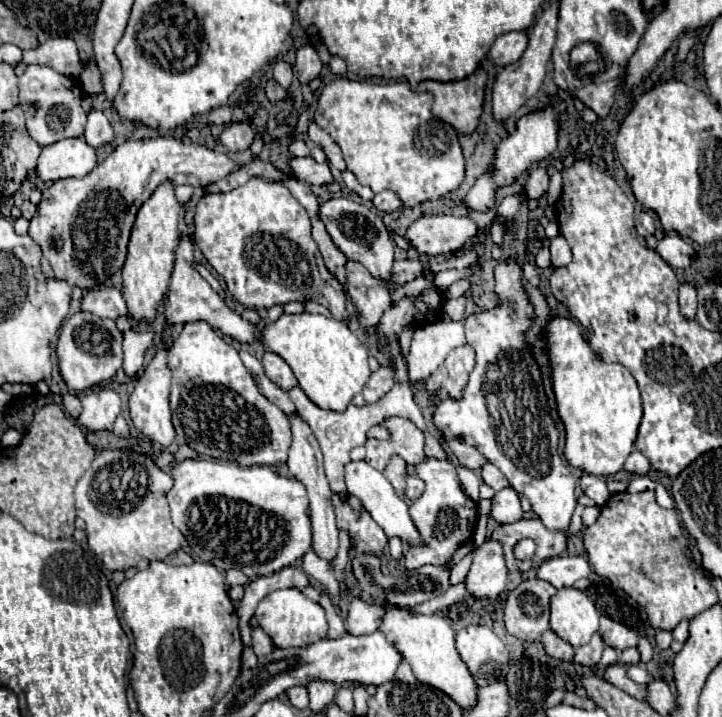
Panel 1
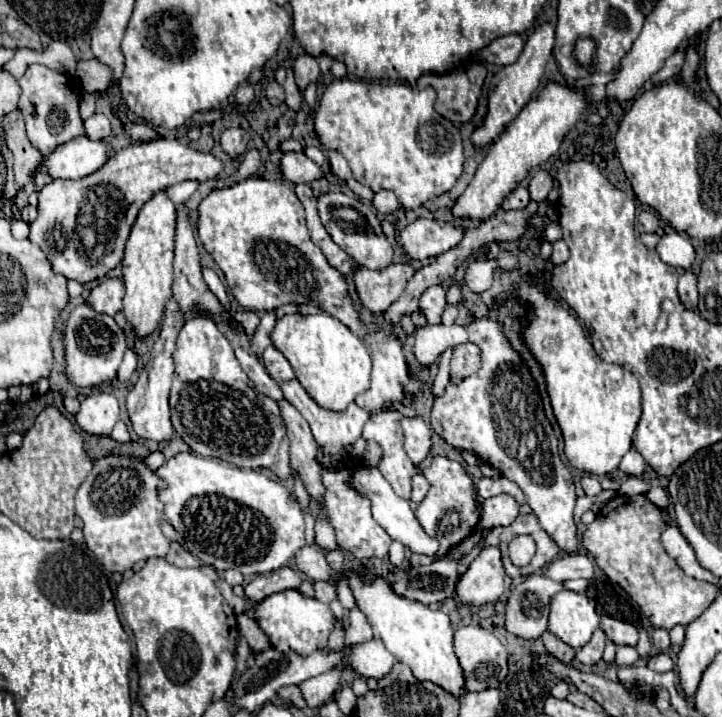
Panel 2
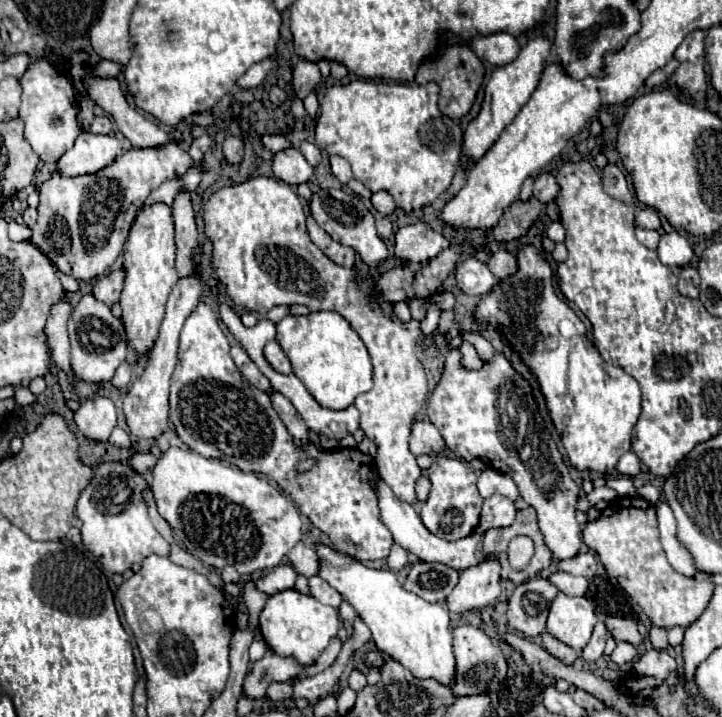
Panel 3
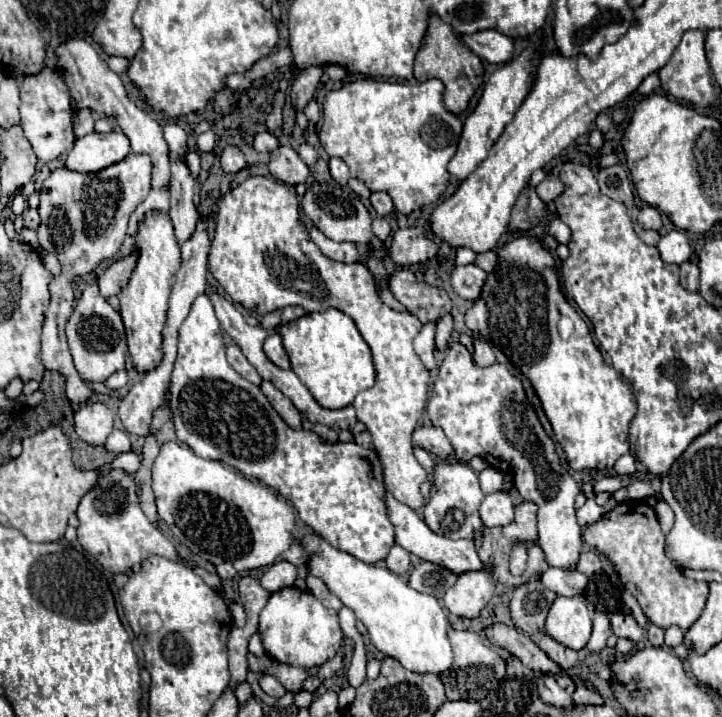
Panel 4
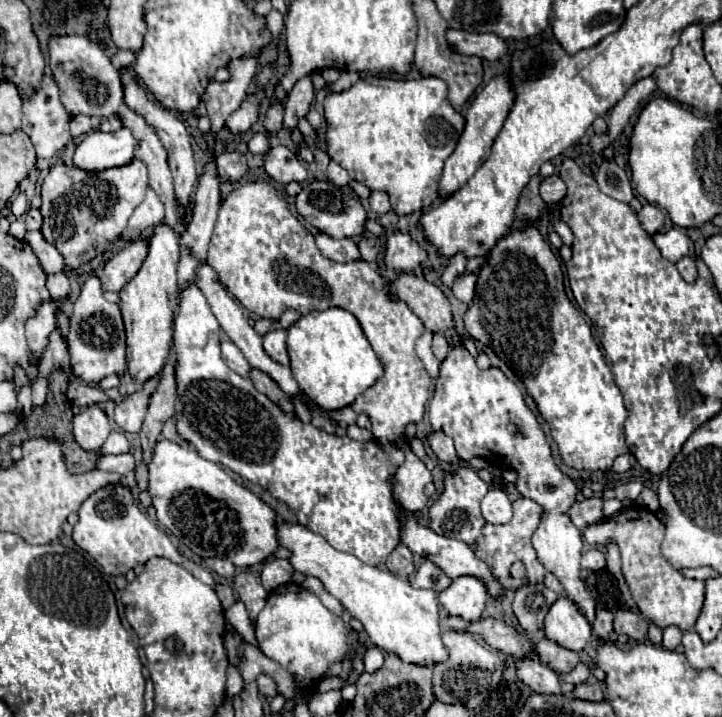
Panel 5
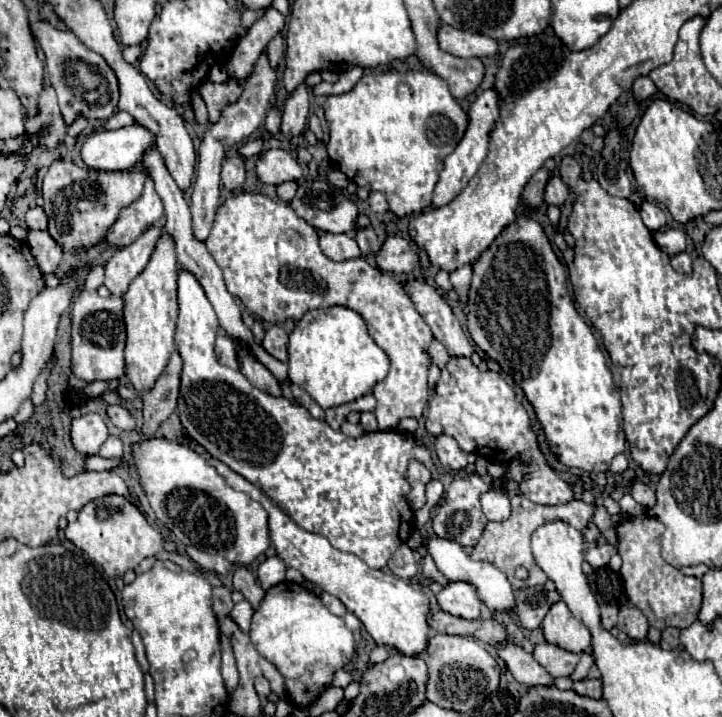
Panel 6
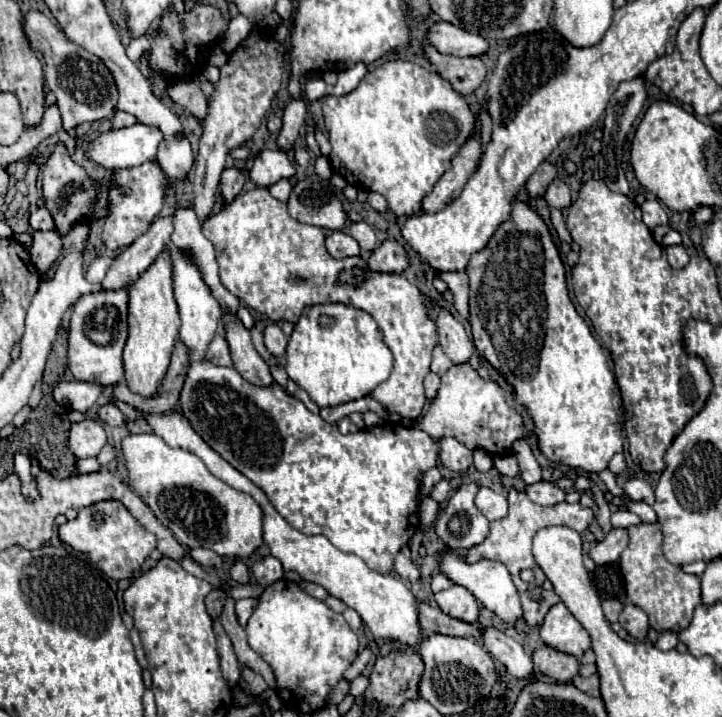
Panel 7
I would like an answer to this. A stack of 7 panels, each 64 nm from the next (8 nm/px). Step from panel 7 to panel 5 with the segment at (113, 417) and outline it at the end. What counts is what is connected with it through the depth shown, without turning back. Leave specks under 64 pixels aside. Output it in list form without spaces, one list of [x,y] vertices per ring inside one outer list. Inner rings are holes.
[[[152,378],[144,384],[142,392],[134,392],[128,396],[122,404],[114,406],[114,422],[124,430],[124,432],[140,432],[142,422],[144,422],[144,412],[148,408],[148,396],[156,390],[158,378]]]

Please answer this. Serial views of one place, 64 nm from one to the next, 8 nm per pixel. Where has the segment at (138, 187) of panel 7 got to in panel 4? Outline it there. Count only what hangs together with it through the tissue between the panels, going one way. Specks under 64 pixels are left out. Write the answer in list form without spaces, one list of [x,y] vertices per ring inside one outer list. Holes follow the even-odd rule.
[[[150,190],[148,198],[134,210],[134,214],[130,216],[128,222],[128,236],[134,236],[138,232],[138,224],[144,220],[144,214],[148,210],[156,210],[166,214],[170,208],[170,192],[168,190]]]

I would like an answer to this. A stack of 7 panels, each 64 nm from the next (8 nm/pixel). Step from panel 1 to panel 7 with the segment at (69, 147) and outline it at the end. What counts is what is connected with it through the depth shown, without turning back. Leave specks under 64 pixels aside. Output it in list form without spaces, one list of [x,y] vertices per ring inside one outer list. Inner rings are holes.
[[[136,122],[134,126],[100,134],[88,150],[88,156],[108,170],[132,168],[156,158],[164,134],[156,126]]]

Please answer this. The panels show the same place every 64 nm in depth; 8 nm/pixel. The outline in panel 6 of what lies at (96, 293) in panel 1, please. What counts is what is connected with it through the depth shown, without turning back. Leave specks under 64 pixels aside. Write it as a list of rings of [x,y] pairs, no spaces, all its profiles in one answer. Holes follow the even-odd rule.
[[[152,226],[142,236],[138,236],[132,244],[118,248],[116,254],[106,262],[106,280],[104,286],[114,294],[122,296],[130,282],[146,268],[164,228]]]

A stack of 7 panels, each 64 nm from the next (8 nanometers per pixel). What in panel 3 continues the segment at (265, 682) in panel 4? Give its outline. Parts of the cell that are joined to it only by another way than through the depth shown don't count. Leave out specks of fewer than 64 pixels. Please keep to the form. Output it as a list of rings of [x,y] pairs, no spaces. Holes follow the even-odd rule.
[[[272,682],[266,688],[266,694],[270,700],[288,700],[292,696],[292,686],[286,682]]]

